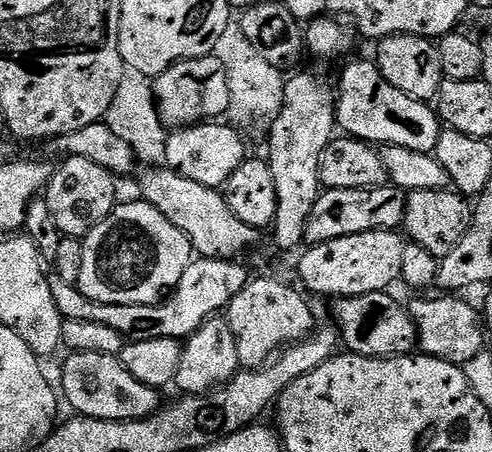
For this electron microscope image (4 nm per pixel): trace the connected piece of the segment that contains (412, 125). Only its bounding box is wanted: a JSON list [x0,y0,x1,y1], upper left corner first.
[336,60,444,154]

